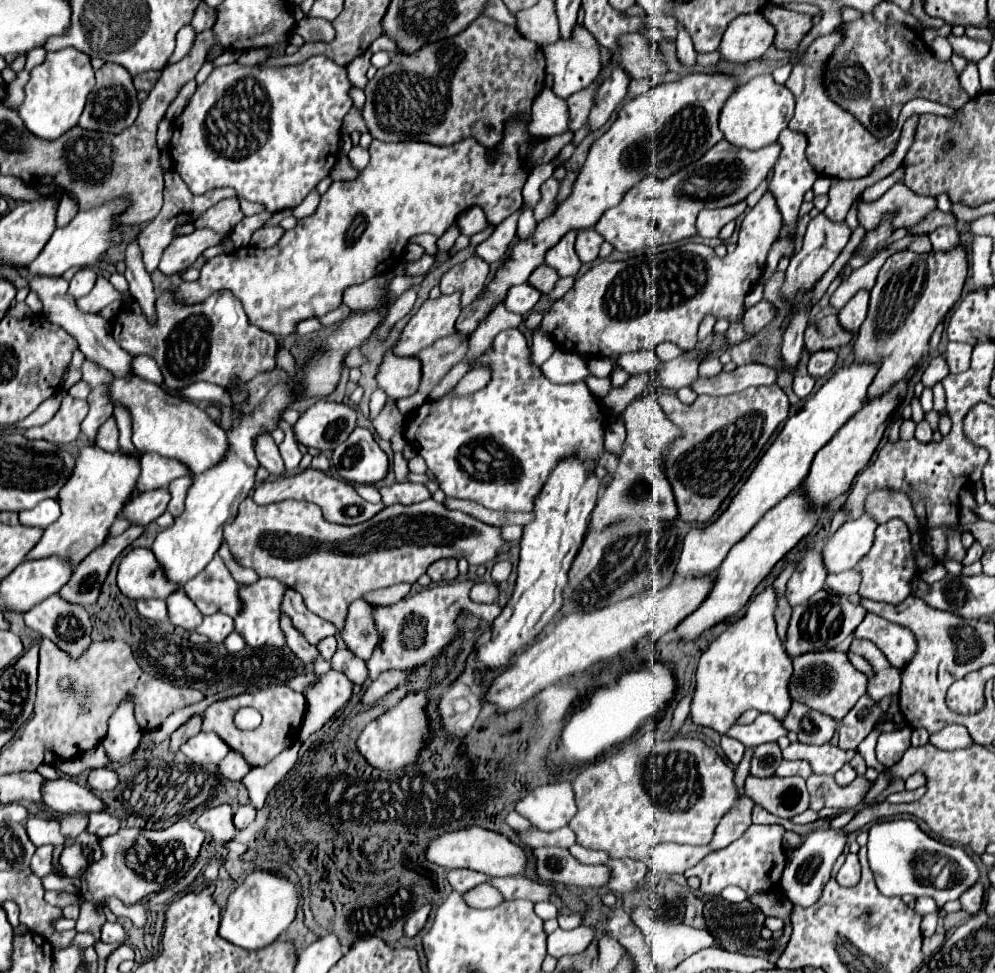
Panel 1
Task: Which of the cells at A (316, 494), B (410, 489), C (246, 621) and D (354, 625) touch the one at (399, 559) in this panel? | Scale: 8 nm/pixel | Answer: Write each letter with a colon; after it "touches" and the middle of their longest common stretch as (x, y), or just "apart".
A: touches (318, 507)
B: touches (408, 504)
C: touches (276, 579)
D: touches (346, 613)

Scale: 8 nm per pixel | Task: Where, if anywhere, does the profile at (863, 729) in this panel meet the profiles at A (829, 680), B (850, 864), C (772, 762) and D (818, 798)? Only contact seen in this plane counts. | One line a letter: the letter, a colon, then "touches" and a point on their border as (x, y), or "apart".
A: touches (852, 707)
B: apart
C: apart
D: apart

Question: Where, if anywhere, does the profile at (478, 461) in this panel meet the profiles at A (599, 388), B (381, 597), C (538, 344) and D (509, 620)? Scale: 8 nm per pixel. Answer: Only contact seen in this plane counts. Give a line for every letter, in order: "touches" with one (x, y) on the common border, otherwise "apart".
A: touches (590, 389)
B: apart
C: touches (530, 361)
D: touches (554, 467)

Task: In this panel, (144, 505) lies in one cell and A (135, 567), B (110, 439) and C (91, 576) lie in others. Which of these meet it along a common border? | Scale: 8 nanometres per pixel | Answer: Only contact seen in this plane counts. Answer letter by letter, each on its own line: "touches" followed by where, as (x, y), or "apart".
A: apart
B: apart
C: touches (139, 525)

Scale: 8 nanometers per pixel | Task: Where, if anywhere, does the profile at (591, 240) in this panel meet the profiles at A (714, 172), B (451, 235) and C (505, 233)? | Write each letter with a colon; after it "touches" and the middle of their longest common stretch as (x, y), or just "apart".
A: touches (598, 233)
B: apart
C: apart

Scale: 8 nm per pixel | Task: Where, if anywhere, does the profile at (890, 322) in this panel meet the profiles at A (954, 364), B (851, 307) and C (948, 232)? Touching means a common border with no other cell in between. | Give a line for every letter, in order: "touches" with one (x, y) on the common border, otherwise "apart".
A: apart
B: touches (866, 314)
C: touches (948, 250)

